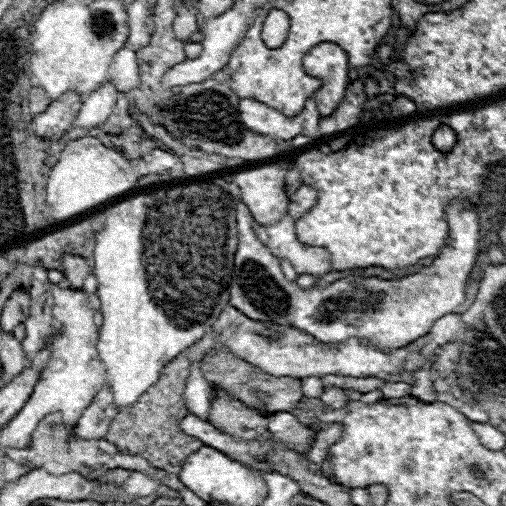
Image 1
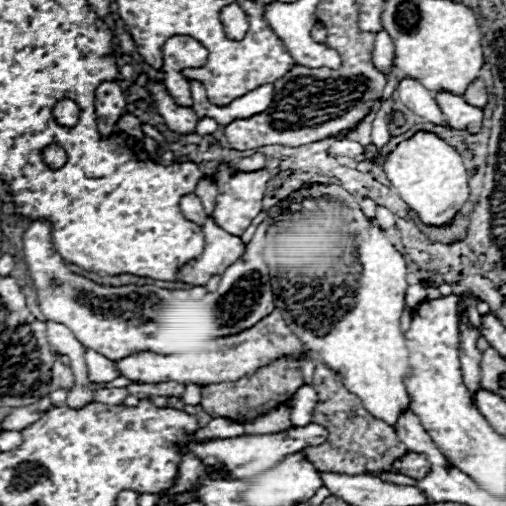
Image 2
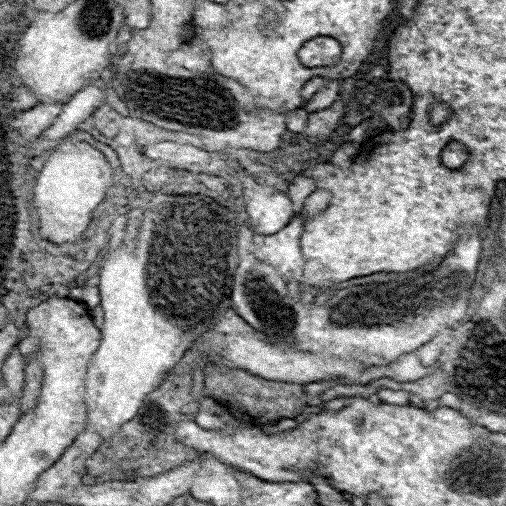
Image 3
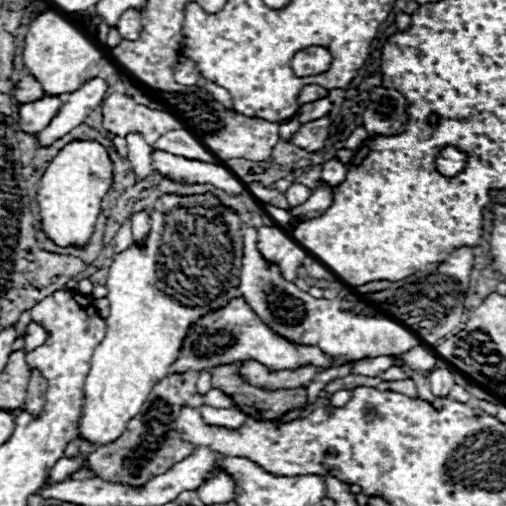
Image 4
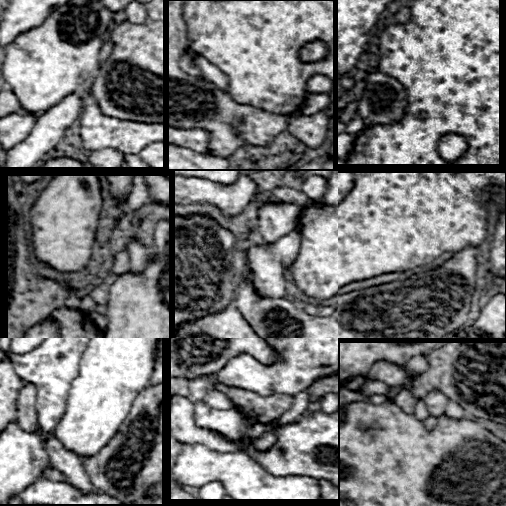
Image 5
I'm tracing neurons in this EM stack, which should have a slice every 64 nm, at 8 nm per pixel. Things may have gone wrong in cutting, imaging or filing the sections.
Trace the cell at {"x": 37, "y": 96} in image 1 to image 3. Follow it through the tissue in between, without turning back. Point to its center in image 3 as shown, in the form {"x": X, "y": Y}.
{"x": 23, "y": 98}

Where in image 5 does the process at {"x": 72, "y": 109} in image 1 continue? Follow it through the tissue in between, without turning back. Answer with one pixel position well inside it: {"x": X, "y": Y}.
{"x": 12, "y": 129}

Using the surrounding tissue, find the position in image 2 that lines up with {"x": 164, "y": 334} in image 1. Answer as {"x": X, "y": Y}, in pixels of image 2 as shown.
{"x": 339, "y": 340}

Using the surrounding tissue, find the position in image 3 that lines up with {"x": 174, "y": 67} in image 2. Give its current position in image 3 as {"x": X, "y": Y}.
{"x": 331, "y": 67}

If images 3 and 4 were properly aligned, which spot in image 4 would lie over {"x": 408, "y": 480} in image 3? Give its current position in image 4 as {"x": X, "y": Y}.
{"x": 415, "y": 472}

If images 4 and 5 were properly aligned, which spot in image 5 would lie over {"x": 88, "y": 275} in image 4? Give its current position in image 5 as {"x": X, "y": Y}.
{"x": 88, "y": 291}

